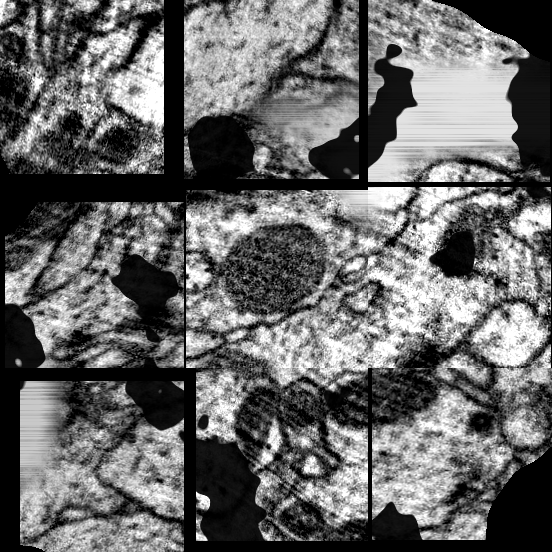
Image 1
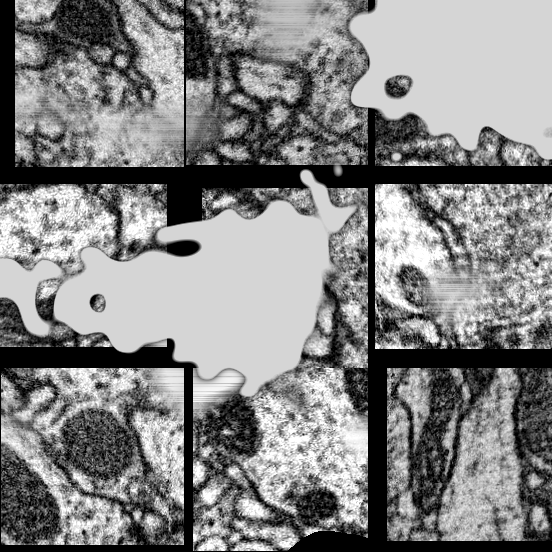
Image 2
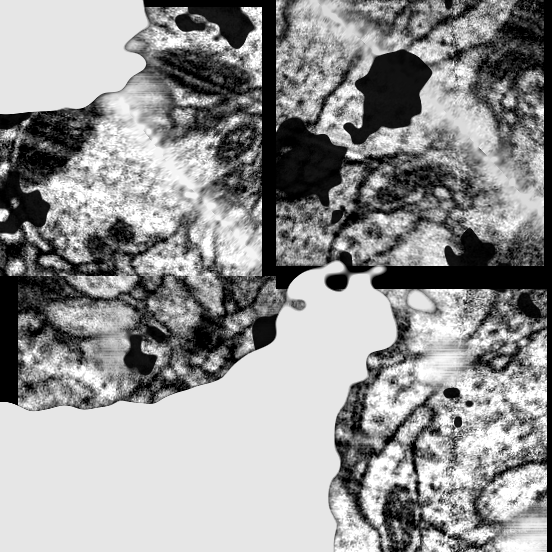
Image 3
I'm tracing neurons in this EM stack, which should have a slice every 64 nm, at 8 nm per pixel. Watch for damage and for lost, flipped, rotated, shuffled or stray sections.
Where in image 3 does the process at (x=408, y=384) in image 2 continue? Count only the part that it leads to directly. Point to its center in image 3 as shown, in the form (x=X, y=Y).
(x=388, y=497)

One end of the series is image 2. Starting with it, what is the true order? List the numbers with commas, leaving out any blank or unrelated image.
2, 3, 1

